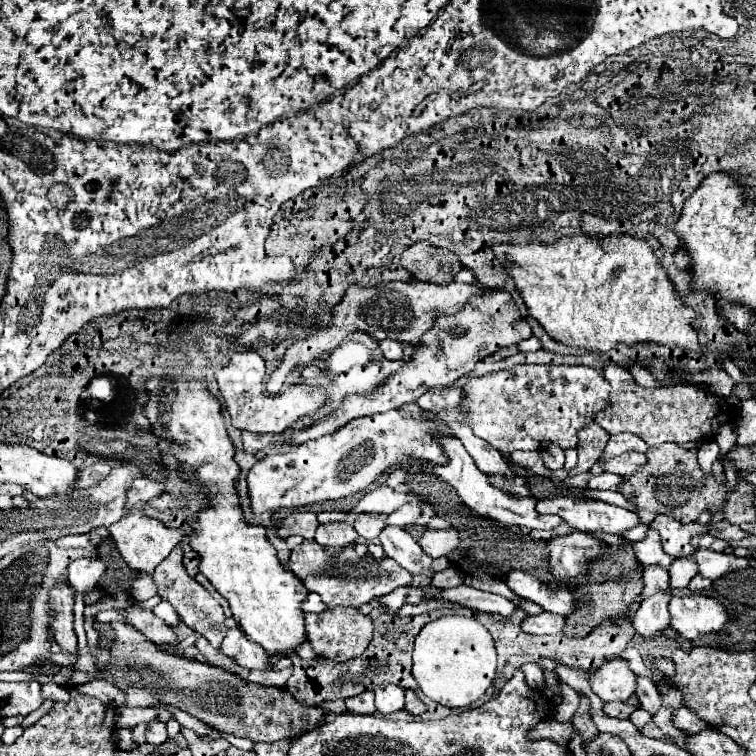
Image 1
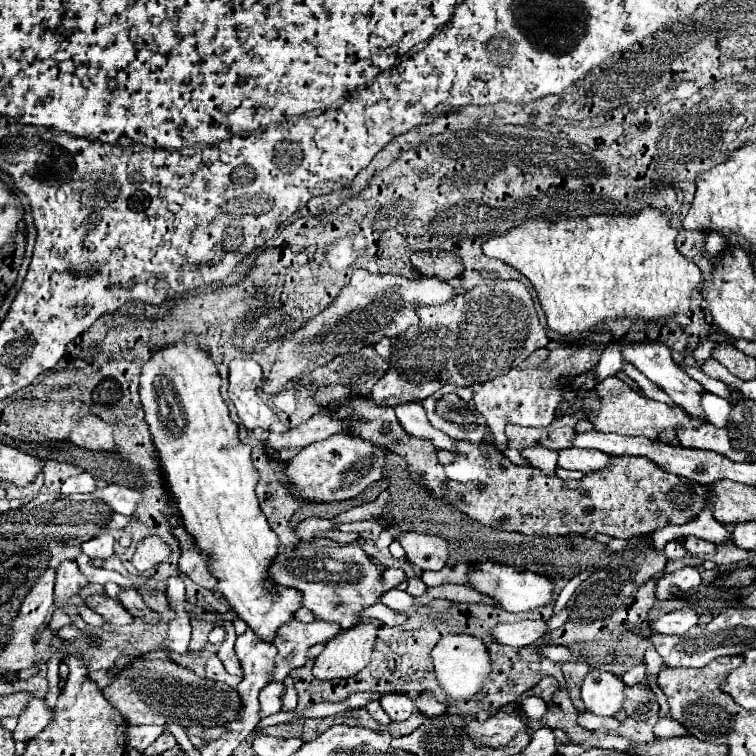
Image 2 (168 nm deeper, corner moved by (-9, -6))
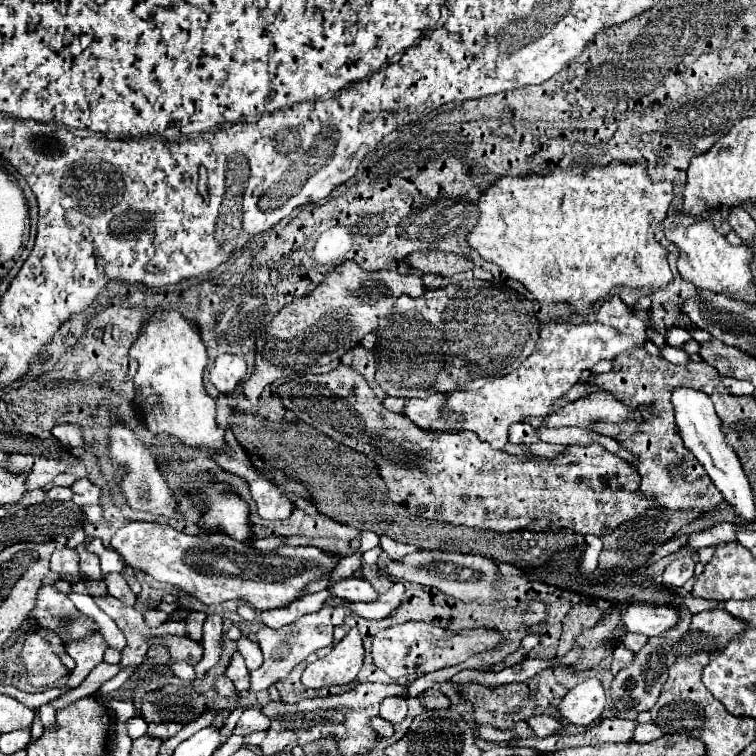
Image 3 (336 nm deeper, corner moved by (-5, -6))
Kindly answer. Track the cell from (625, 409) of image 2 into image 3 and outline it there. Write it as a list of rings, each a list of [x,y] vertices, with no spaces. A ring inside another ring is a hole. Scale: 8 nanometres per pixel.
[[[598,391],[590,397],[584,397],[584,399],[578,399],[570,405],[566,405],[562,411],[550,415],[550,417],[526,419],[526,421],[534,427],[582,427],[582,429],[588,429],[596,421],[622,423],[630,415],[634,415],[634,419],[640,421],[638,411],[624,407],[624,403],[618,403],[606,391]]]

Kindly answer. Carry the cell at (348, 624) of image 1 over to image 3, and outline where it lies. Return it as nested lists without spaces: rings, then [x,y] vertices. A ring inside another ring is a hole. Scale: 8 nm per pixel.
[[[350,629],[348,635],[332,647],[332,651],[320,661],[310,663],[302,673],[302,685],[308,689],[322,689],[330,685],[348,685],[356,679],[364,661],[364,647],[358,629]]]

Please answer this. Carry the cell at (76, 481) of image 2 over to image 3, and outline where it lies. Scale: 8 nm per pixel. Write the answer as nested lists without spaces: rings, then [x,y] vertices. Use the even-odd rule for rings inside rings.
[[[52,487],[46,491],[46,497],[52,501],[70,501],[72,499],[72,491],[68,487]]]

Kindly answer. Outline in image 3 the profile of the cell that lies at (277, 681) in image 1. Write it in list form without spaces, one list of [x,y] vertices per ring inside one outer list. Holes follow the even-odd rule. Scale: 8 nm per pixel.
[[[252,705],[250,709],[246,709],[240,717],[240,721],[236,723],[232,735],[252,735],[256,731],[266,731],[268,729],[268,719],[264,719],[264,715],[260,715],[260,705]]]

